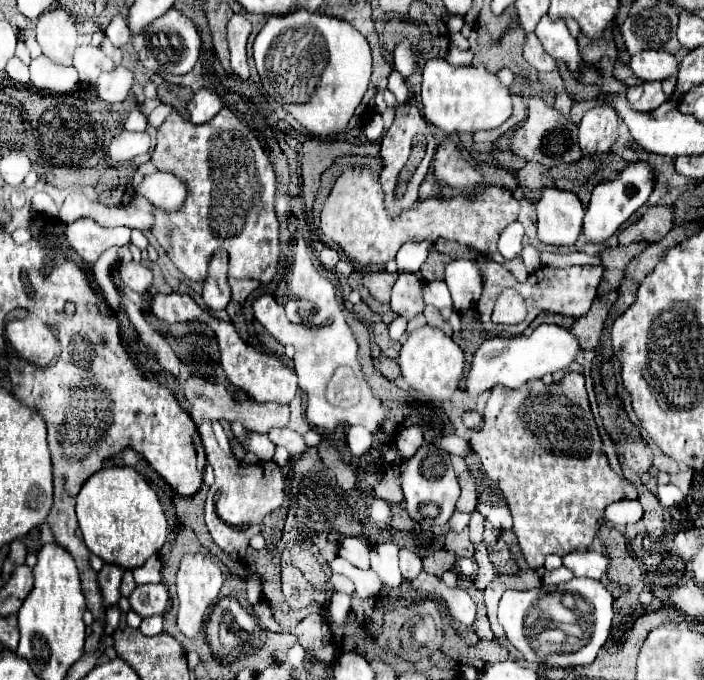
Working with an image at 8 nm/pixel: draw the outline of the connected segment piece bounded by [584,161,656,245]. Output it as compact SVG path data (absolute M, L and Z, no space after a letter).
M636 161L630 167L626 167L614 181L602 183L592 191L592 199L588 203L586 211L586 223L584 223L584 237L590 245L606 243L624 221L628 221L650 197L654 189L656 177L654 177L654 167L646 161Z

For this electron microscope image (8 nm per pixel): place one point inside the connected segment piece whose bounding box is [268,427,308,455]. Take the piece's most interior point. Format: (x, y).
(291, 440)

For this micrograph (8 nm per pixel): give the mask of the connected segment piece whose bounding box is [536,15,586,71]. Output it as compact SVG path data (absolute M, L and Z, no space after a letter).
M544 15L536 25L536 37L542 41L544 49L552 57L558 57L558 61L568 63L570 71L578 71L582 65L586 67L586 61L578 51L578 43L568 33L564 21L550 21L550 17Z

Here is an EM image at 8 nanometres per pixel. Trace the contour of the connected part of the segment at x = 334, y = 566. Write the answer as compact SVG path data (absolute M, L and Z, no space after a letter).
M345 537L339 543L339 551L341 552L330 563L332 572L346 575L346 562L358 569L370 569L370 551L372 548L362 537Z

